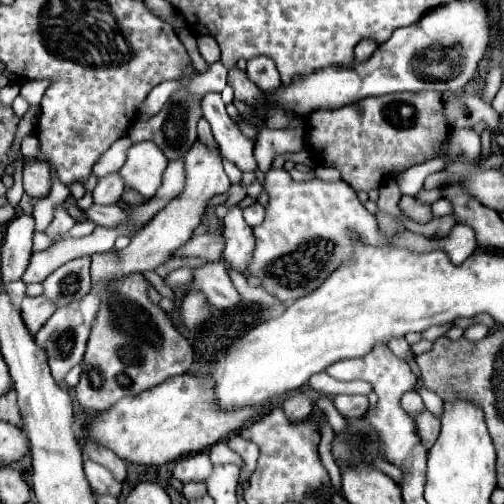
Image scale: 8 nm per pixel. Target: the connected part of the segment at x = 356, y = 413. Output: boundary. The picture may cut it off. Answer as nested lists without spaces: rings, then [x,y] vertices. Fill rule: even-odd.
[[[335,396],[333,398],[335,408],[345,416],[345,418],[359,418],[365,416],[365,412],[369,410],[369,400],[367,396]]]

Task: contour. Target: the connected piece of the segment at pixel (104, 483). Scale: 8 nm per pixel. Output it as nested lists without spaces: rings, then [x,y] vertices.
[[[85,460],[85,476],[89,486],[99,492],[99,494],[111,494],[111,496],[119,496],[121,494],[121,482],[117,478],[111,476],[111,472],[107,468],[103,468],[101,464],[93,462],[93,460]]]

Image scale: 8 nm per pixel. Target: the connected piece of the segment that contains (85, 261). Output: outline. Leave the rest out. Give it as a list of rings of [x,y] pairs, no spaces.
[[[83,256],[57,268],[57,272],[45,278],[43,296],[51,300],[57,308],[69,306],[71,302],[85,298],[91,292],[89,266],[91,266],[91,258]]]

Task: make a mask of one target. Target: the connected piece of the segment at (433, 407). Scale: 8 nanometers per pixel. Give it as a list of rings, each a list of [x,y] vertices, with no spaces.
[[[421,386],[417,392],[419,392],[419,396],[423,398],[425,406],[427,406],[427,408],[437,416],[437,418],[441,418],[441,414],[443,414],[443,400],[441,400],[437,394],[429,392],[425,386]]]

